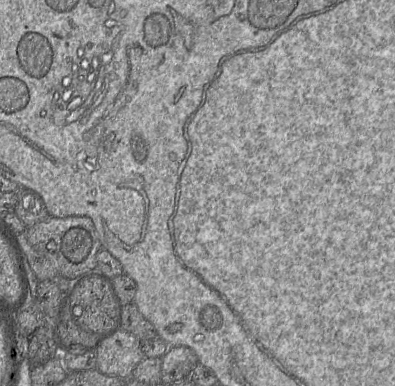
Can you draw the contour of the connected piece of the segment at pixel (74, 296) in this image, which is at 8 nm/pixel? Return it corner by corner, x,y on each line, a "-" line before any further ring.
92,271
84,274
79,279
75,287
65,293
69,300
69,315
71,319
84,331
98,334
97,339
107,335
117,328
120,320
120,306
114,295
110,282
104,278
102,273

